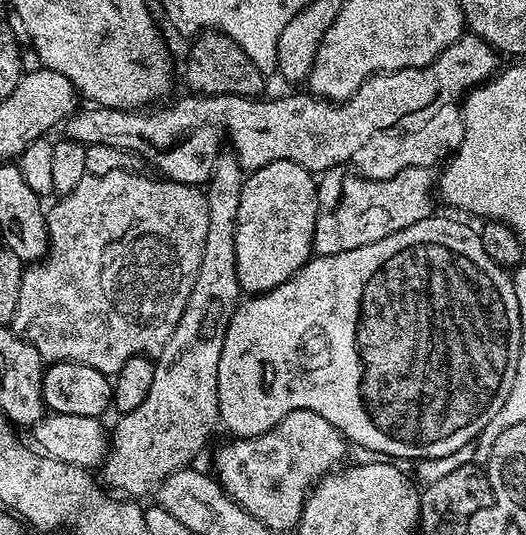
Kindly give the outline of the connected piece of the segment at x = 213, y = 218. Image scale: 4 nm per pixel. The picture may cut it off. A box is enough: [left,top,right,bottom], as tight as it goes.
[100,151,244,498]

